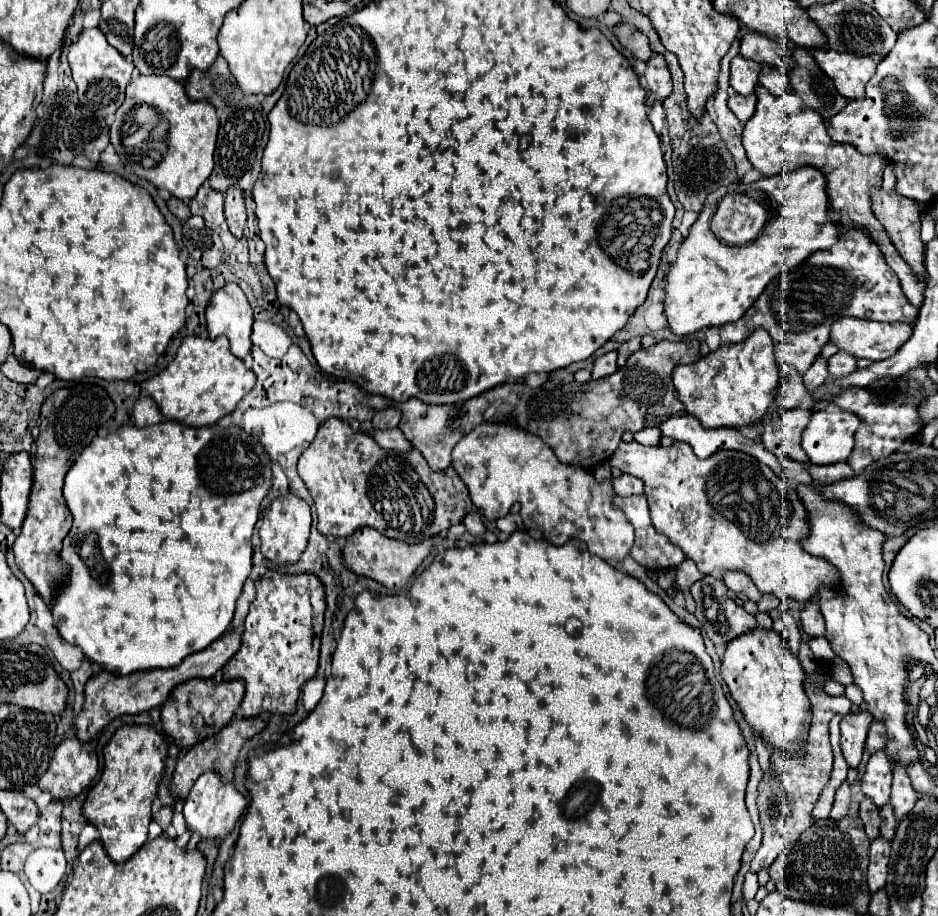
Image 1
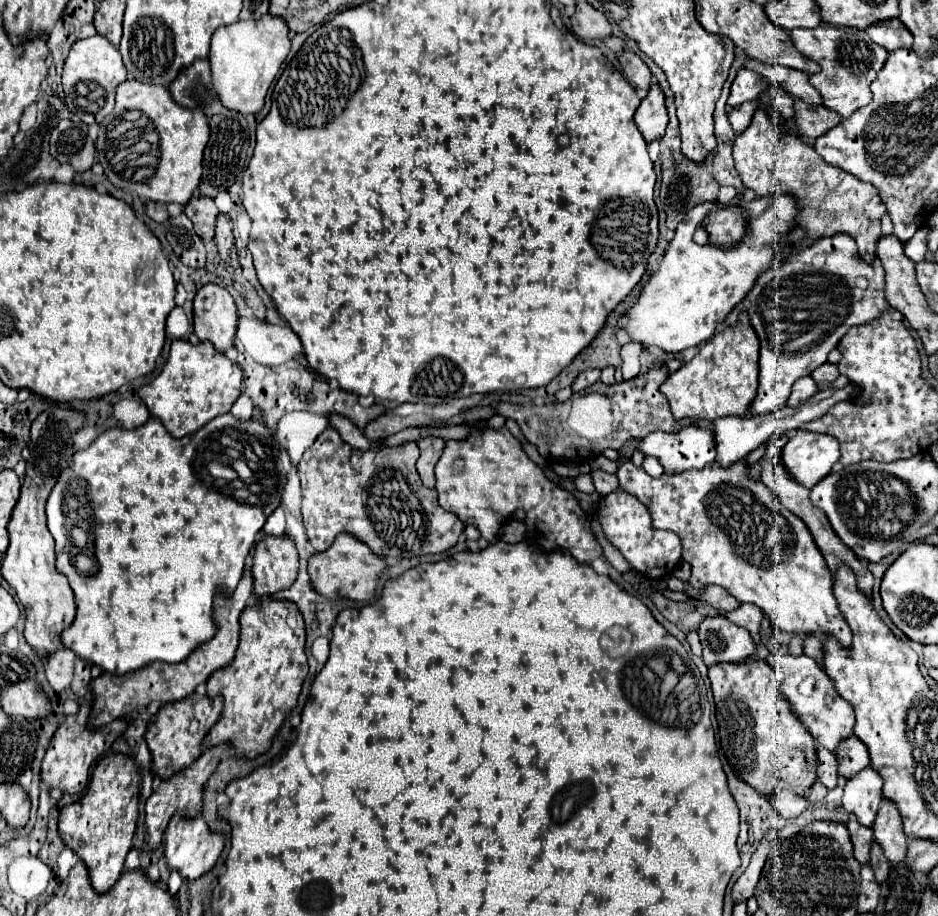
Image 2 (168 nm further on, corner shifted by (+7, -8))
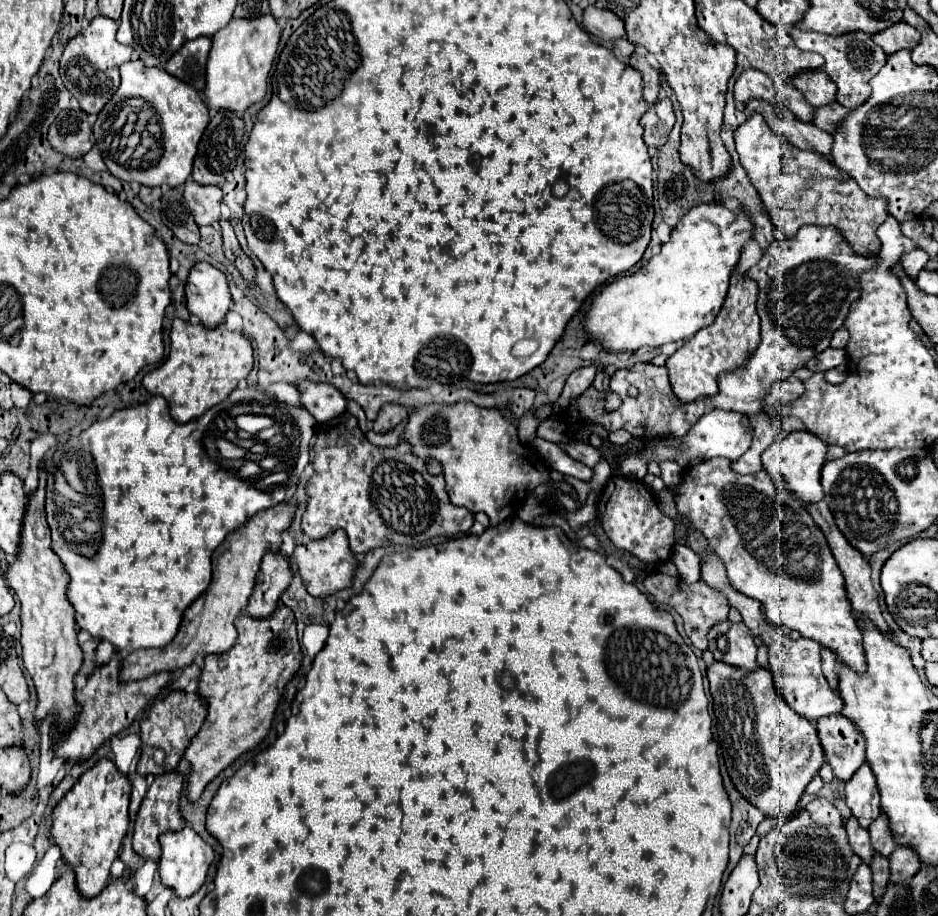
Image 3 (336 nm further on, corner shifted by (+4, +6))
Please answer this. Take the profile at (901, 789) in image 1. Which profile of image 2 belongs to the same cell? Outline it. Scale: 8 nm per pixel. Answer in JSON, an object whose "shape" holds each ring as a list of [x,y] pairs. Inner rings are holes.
{"shape":[[[881,803],[877,819],[873,823],[873,841],[881,845],[887,861],[895,867],[905,859],[907,839],[901,835],[901,817],[897,815],[897,807],[893,803]]]}

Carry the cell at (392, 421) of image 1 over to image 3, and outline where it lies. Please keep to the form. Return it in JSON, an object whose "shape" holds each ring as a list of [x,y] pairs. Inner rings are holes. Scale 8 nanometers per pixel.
{"shape":[[[388,403],[388,405],[384,405],[384,409],[380,409],[376,421],[372,423],[372,429],[376,433],[394,429],[406,415],[408,415],[408,407],[402,407],[402,405],[396,405],[396,403]]]}

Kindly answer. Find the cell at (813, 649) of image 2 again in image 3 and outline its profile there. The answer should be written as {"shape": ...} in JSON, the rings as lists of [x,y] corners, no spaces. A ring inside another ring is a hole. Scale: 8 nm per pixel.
{"shape":[[[822,649],[822,665],[824,665],[824,677],[828,679],[828,683],[832,685],[832,689],[836,691],[838,687],[838,675],[836,675],[836,655],[832,653],[832,649]]]}

